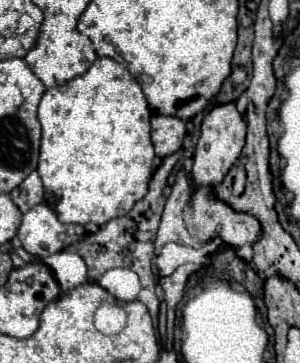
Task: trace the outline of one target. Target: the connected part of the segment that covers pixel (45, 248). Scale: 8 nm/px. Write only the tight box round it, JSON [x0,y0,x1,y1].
[18,204,84,258]

